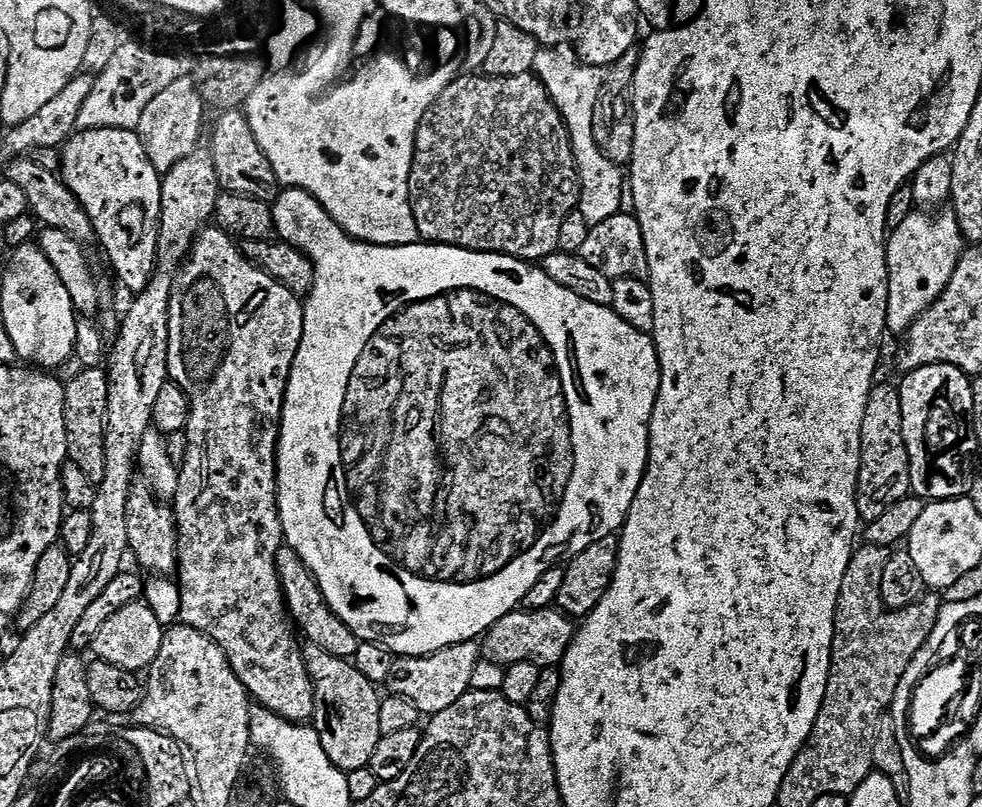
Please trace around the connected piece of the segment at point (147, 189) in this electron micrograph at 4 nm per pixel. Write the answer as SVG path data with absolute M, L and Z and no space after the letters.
M95 127L79 131L63 141L64 153L58 167L64 184L78 199L84 196L84 200L88 200L88 196L96 192L96 204L100 204L104 196L112 196L112 188L120 188L124 196L128 196L128 188L132 188L132 200L148 200L148 204L156 204L156 182L162 176L157 168L148 168L152 159L144 160L146 150L140 152L142 142L136 144L137 133L133 129Z

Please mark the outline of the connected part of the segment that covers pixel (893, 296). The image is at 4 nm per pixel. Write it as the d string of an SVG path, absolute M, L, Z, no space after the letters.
M915 210L909 216L900 220L896 229L889 231L886 236L886 262L888 263L888 311L886 313L886 328L890 333L894 328L901 328L904 333L908 330L904 320L912 324L915 316L937 295L950 280L950 276L956 264L959 262L960 254L966 248L966 239L960 232L960 224L957 220L957 213L940 212L937 216L928 210Z

